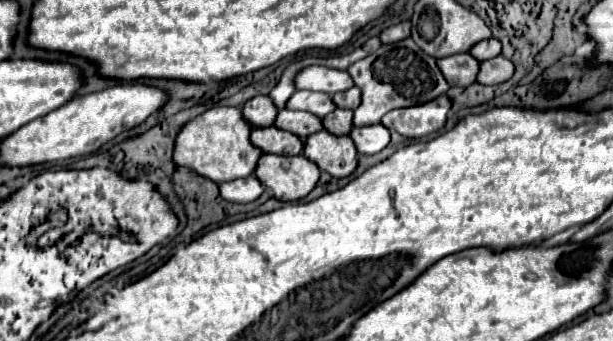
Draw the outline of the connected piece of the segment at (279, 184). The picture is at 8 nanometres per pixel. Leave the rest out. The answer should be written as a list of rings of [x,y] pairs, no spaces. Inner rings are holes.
[[[261,155],[255,177],[271,189],[279,201],[297,201],[317,185],[319,167],[305,155]]]

